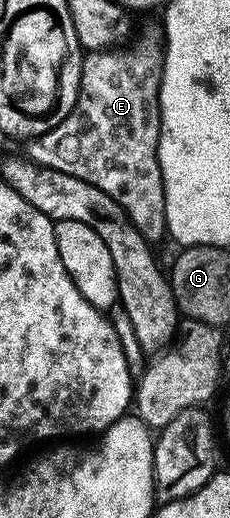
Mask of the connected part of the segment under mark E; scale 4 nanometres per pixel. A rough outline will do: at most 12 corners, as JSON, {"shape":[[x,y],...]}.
{"shape":[[163,30],[85,54],[74,109],[28,153],[107,193],[151,242]]}

